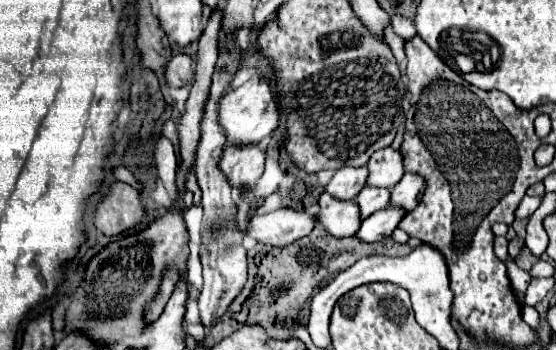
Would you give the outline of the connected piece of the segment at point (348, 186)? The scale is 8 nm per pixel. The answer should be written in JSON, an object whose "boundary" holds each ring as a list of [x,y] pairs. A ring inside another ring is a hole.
{"boundary":[[[340,168],[334,178],[330,180],[330,184],[326,186],[326,192],[336,196],[336,198],[344,198],[344,200],[354,200],[360,190],[366,186],[366,178],[368,178],[368,168]]]}

